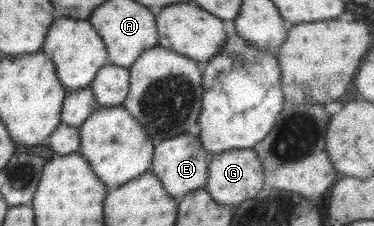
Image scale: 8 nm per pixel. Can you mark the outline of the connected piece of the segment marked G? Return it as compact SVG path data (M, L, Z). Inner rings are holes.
M231 150L212 156L208 166L208 177L205 190L215 202L223 206L235 207L240 202L255 197L265 186L265 175L262 163L255 150Z

